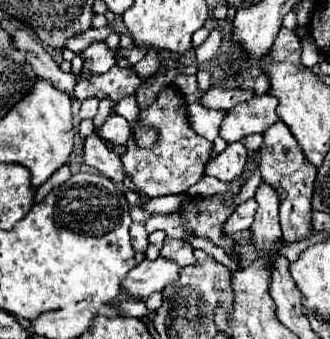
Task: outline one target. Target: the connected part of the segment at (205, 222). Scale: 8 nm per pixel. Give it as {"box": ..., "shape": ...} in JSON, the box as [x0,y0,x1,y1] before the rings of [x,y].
{"box":[145,151,257,265],"shape":[[[249,151],[249,159],[247,159],[247,165],[245,165],[243,173],[241,173],[235,181],[231,181],[231,191],[219,193],[219,195],[211,195],[211,197],[191,197],[189,203],[183,205],[179,211],[173,211],[173,213],[167,213],[167,215],[149,217],[149,219],[145,221],[147,233],[153,233],[153,231],[161,229],[161,231],[165,231],[165,235],[167,235],[169,239],[171,239],[171,237],[179,237],[179,239],[205,237],[205,239],[209,239],[213,245],[223,247],[225,253],[227,253],[237,265],[241,265],[241,259],[239,259],[239,255],[235,253],[235,241],[233,241],[227,233],[223,233],[223,225],[225,225],[227,217],[233,213],[233,209],[237,207],[237,205],[233,203],[233,197],[239,195],[239,191],[241,191],[245,179],[247,179],[249,173],[253,173],[255,169],[257,169],[257,165],[255,165],[255,155],[253,155],[253,151]]]}

